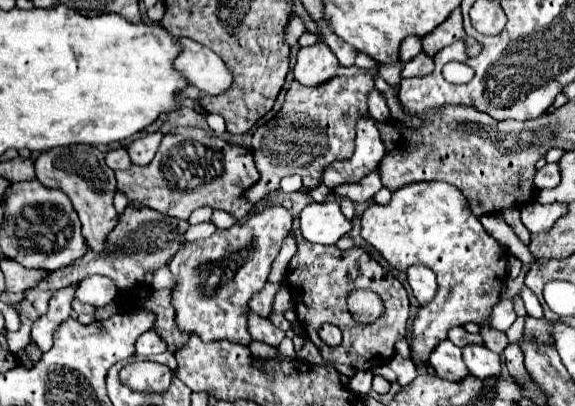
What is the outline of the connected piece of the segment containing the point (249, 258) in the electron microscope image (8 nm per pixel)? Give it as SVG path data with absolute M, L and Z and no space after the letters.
M268 205L230 229L218 229L208 239L190 241L170 261L176 287L172 307L180 333L200 337L204 343L228 339L248 345L248 301L266 285L270 265L292 229L292 215L282 205Z

